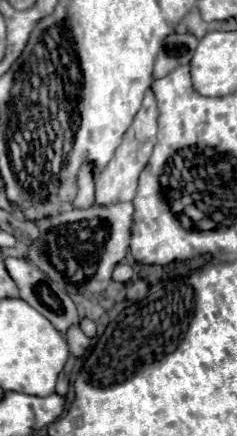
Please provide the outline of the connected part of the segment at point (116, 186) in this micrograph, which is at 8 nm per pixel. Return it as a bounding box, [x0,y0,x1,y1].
[94,91,158,205]

